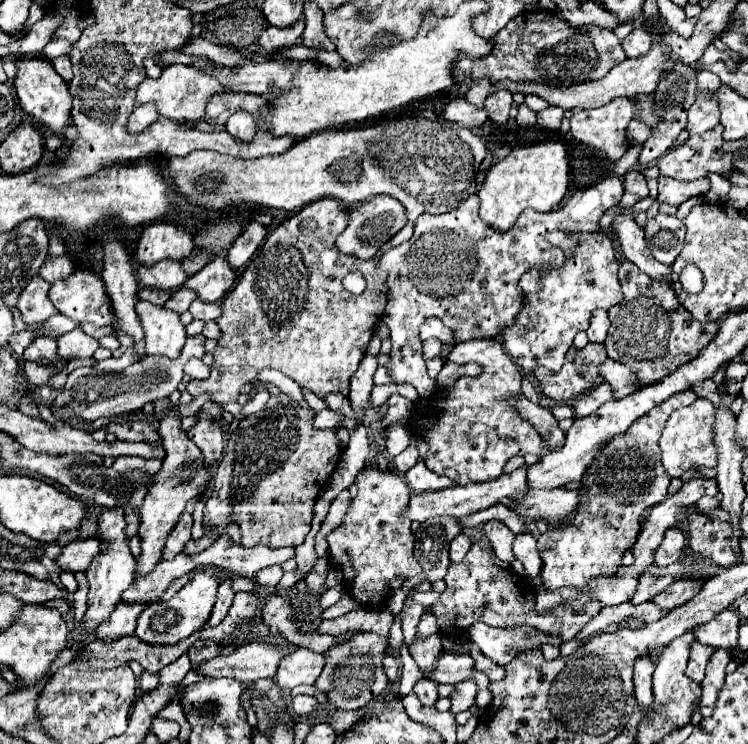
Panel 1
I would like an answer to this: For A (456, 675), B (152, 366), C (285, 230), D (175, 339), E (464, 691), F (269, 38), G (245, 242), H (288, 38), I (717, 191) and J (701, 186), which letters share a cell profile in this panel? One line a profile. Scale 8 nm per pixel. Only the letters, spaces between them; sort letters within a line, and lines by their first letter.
A
B
C
D
E
F H
G
I
J

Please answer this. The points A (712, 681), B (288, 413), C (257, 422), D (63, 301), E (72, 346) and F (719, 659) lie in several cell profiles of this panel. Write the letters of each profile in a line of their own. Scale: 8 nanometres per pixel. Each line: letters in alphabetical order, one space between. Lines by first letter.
A F
B C
D
E

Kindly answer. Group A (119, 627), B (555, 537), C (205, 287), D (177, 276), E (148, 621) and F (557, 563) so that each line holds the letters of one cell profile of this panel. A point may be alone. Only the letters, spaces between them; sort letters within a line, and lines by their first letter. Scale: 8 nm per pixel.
A
B F
C
D
E

